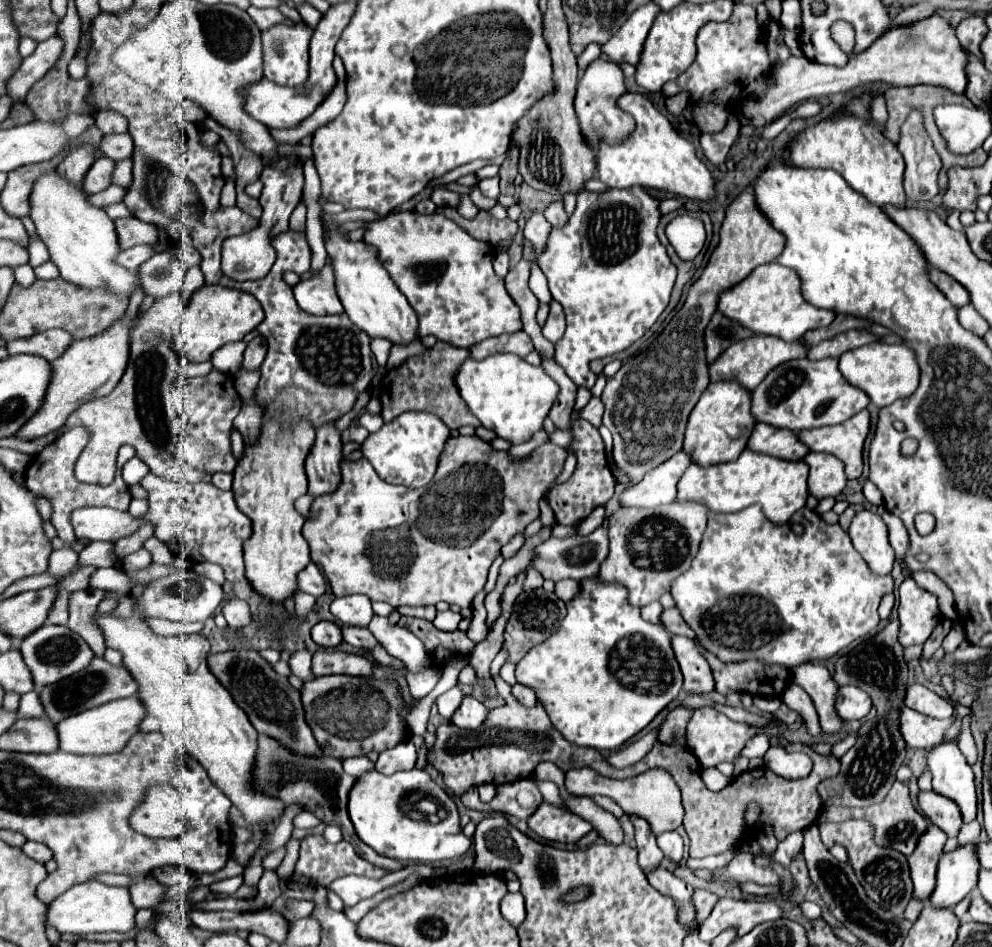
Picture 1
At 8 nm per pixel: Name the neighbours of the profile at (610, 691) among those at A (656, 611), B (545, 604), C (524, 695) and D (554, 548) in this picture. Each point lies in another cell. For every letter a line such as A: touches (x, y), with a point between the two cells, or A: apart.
A: touches (650, 621)
B: touches (533, 646)
C: touches (531, 689)
D: touches (588, 578)

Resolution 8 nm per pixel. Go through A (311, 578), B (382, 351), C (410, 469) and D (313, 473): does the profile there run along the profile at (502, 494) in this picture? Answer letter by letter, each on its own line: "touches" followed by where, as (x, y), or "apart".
A: touches (323, 575)
B: apart
C: touches (404, 485)
D: touches (337, 486)

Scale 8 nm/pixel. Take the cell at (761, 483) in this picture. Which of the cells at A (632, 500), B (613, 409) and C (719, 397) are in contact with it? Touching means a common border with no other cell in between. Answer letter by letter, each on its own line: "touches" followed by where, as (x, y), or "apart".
A: touches (679, 480)
B: apart
C: touches (718, 463)

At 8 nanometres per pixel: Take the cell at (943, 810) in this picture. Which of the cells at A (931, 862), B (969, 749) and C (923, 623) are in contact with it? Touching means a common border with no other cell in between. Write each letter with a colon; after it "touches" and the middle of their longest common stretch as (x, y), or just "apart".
A: touches (941, 829)
B: apart
C: apart

